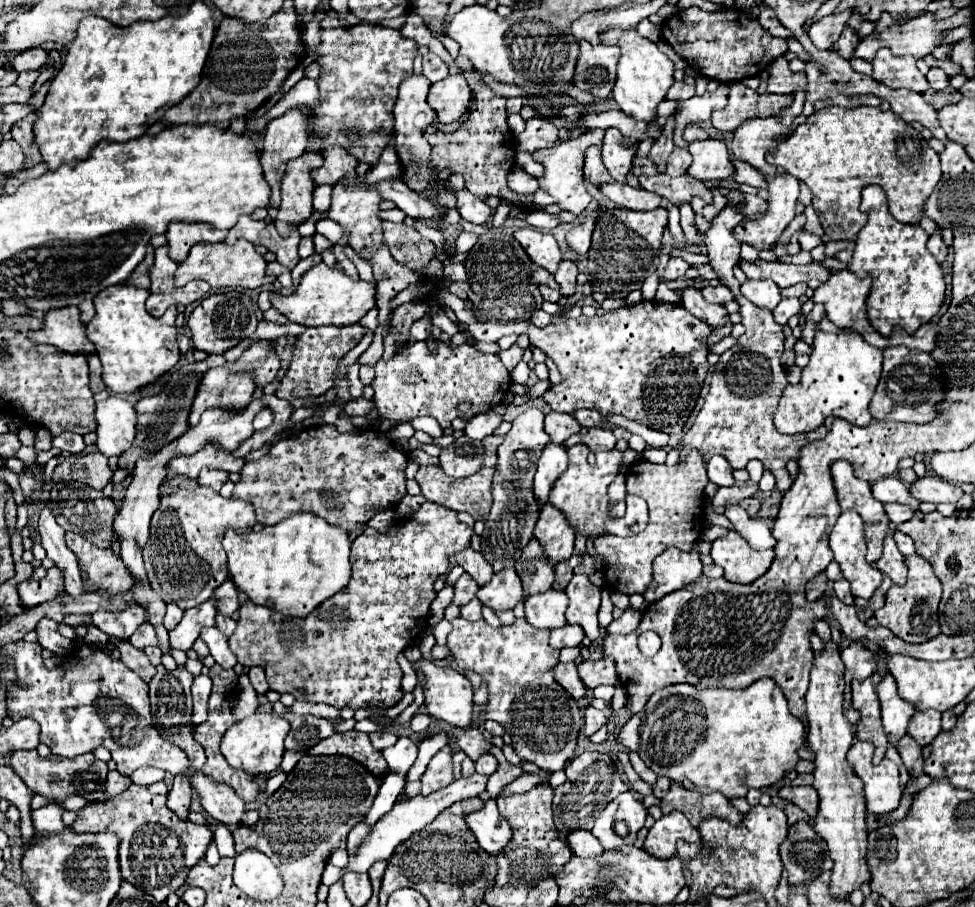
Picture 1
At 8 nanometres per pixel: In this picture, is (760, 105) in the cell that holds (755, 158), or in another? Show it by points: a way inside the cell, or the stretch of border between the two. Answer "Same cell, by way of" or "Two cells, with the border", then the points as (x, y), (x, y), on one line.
Two cells, with the border (731, 135), (745, 121), (760, 118), (780, 117), (782, 115), (782, 112), (786, 108), (790, 108), (790, 106), (793, 104), (793, 97)

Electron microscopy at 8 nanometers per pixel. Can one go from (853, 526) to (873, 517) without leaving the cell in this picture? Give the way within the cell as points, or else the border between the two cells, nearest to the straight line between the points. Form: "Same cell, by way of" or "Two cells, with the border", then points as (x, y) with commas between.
Two cells, with the border (843, 509), (855, 510), (862, 517), (865, 524), (865, 543), (867, 547), (865, 557), (874, 566)

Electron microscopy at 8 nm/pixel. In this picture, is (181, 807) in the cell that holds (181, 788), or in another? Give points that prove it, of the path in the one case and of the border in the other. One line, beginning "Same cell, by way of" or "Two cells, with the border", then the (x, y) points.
Same cell, by way of (175, 798)

